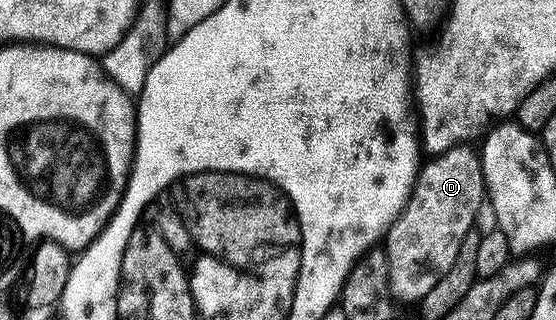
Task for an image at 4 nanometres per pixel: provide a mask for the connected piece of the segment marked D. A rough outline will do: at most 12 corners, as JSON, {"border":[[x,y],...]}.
{"border":[[458,143],[420,166],[382,241],[386,285],[419,302],[485,200]]}

